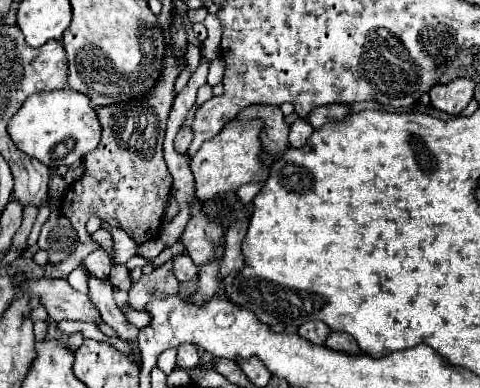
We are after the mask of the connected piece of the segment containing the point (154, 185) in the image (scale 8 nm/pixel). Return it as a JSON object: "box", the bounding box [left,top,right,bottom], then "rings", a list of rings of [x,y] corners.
{"box":[45,50,179,278],"rings":[[[167,50],[167,58],[165,58],[165,70],[161,74],[161,82],[157,82],[157,86],[153,88],[155,94],[149,94],[145,100],[141,102],[129,102],[129,104],[117,104],[117,106],[103,106],[97,108],[97,116],[99,122],[103,126],[103,134],[101,134],[101,142],[99,146],[85,156],[85,174],[81,176],[81,180],[77,180],[73,186],[67,188],[63,204],[61,204],[61,212],[71,220],[73,228],[79,234],[79,246],[75,250],[73,256],[69,256],[67,260],[63,260],[61,264],[47,264],[45,266],[45,276],[47,278],[67,278],[81,262],[87,254],[91,254],[93,250],[97,250],[99,246],[91,240],[89,232],[85,230],[87,220],[92,217],[98,217],[102,220],[115,220],[119,228],[123,228],[137,244],[143,244],[151,238],[155,238],[161,230],[161,222],[163,222],[163,214],[165,214],[165,206],[173,188],[173,178],[171,172],[165,166],[163,160],[163,138],[165,138],[165,124],[167,124],[167,116],[171,110],[171,100],[175,98],[173,92],[173,84],[175,78],[179,76],[177,68],[173,66],[173,60],[169,58],[169,50]]]}

